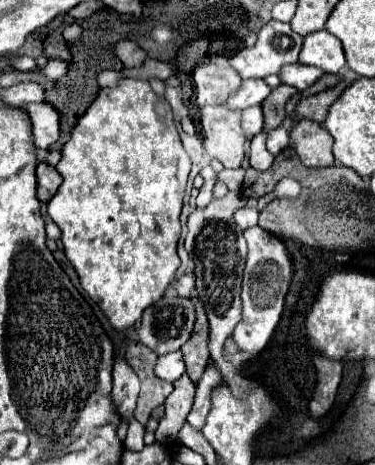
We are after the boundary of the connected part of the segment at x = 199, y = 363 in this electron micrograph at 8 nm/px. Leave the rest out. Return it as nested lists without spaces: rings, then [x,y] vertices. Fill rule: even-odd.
[[[191,297],[191,301],[195,303],[197,321],[195,321],[195,331],[191,333],[191,339],[181,347],[181,351],[183,351],[183,359],[187,365],[187,375],[197,383],[209,363],[209,349],[207,349],[209,325],[207,325],[207,317],[205,317],[205,309],[203,309],[201,301],[193,299],[193,297]]]

